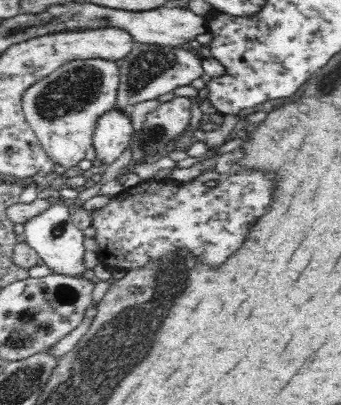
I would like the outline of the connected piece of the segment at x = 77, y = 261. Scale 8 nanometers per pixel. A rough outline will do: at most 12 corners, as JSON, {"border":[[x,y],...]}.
{"border":[[59,199],[27,221],[25,242],[57,275],[81,278],[86,237]]}

